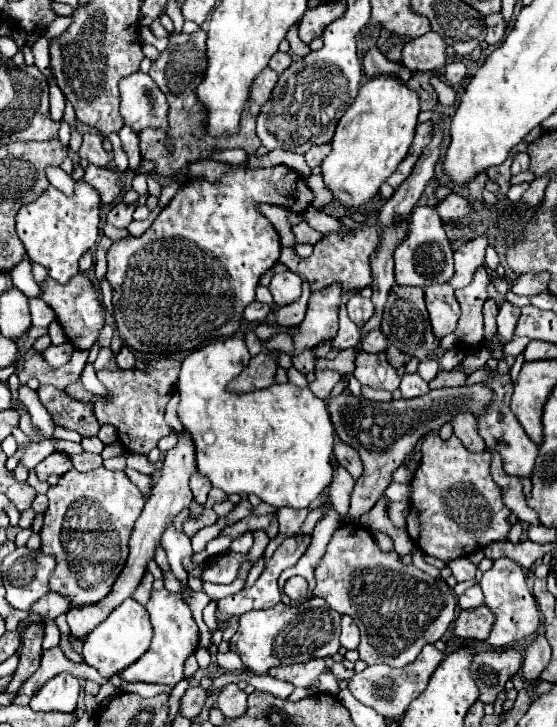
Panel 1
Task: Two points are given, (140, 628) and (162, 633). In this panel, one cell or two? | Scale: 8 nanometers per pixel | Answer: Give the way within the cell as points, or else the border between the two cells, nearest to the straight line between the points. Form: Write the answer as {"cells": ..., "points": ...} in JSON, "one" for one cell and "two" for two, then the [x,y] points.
{"cells":"two","points":[[119,675],[122,671],[126,671],[128,667],[131,667],[131,664],[137,662],[151,645],[153,627],[151,626],[150,616],[145,605]]}

